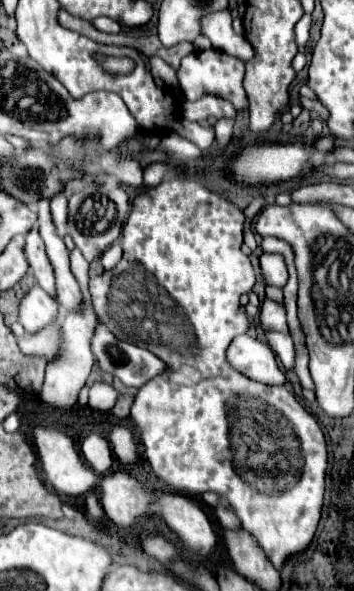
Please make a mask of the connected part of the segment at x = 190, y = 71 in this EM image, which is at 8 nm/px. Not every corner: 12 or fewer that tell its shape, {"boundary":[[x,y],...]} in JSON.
{"boundary":[[193,51],[177,71],[187,101],[207,93],[243,109],[245,63]]}

